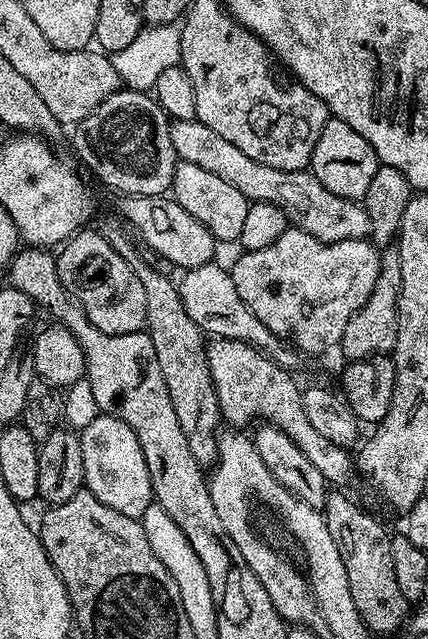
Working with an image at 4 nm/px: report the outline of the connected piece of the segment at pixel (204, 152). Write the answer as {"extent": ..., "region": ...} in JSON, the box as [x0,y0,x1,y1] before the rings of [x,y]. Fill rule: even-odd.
{"extent":[170,120,370,242],"region":[[[198,120],[173,121],[171,127],[170,140],[174,140],[174,152],[179,161],[206,168],[206,172],[211,172],[212,175],[226,180],[226,184],[238,188],[238,192],[242,192],[242,196],[246,196],[249,203],[265,202],[282,208],[282,212],[295,229],[310,232],[310,236],[323,242],[369,237],[370,219],[365,214],[363,205],[351,198],[334,196],[334,192],[322,188],[322,184],[307,169],[283,170],[258,164],[258,160],[250,160],[246,152],[234,148],[230,140],[222,140],[222,136],[214,132],[214,128],[206,128],[206,124]]]}

